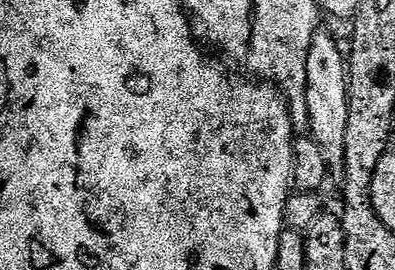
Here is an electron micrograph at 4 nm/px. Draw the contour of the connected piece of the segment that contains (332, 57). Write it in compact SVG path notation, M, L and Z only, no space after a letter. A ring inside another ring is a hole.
M320 29L312 39L306 59L306 103L308 113L308 131L320 148L327 170L341 174L345 170L344 147L347 145L349 89L348 63L335 39Z

